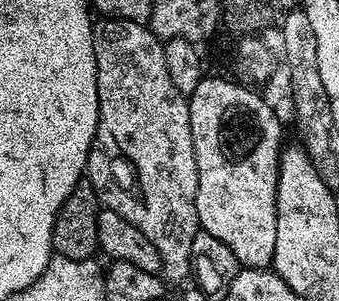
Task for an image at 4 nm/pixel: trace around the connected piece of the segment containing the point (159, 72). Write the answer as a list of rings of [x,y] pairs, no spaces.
[[[108,18],[93,27],[99,120],[93,137],[93,147],[85,165],[87,181],[93,185],[98,203],[106,210],[119,212],[123,220],[131,220],[159,252],[161,274],[166,283],[181,282],[190,277],[191,240],[199,229],[195,192],[197,191],[197,161],[191,136],[189,100],[175,88],[167,72],[167,60],[162,39],[148,25],[131,20]]]

